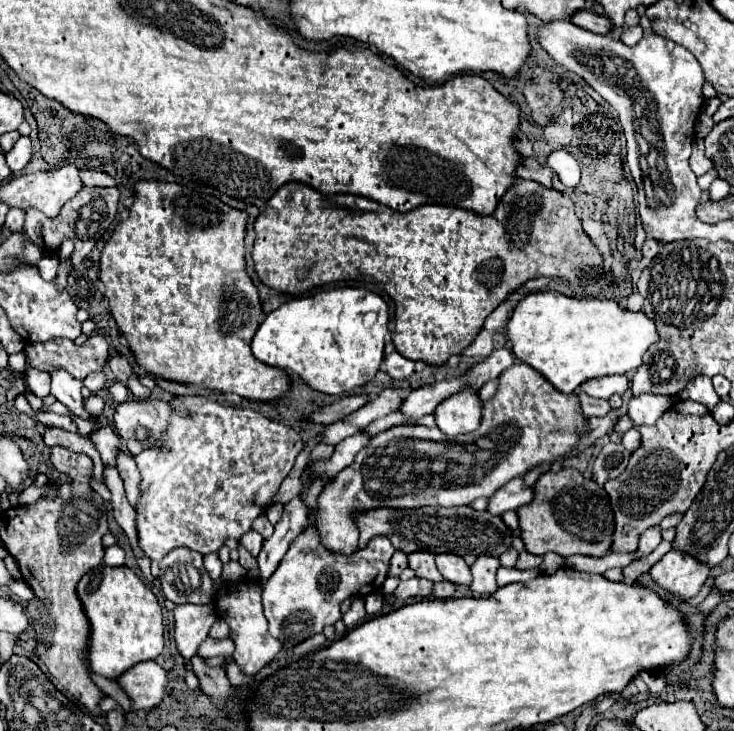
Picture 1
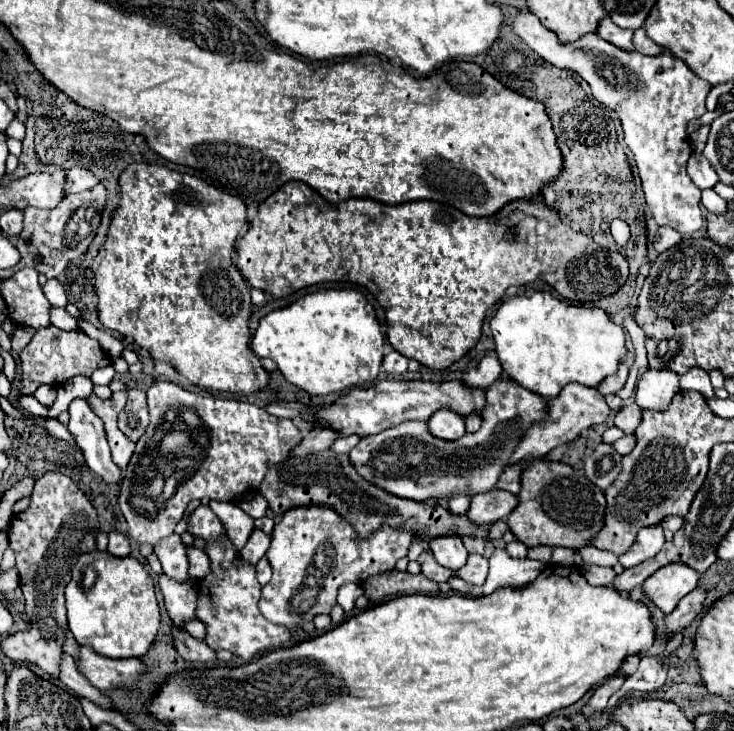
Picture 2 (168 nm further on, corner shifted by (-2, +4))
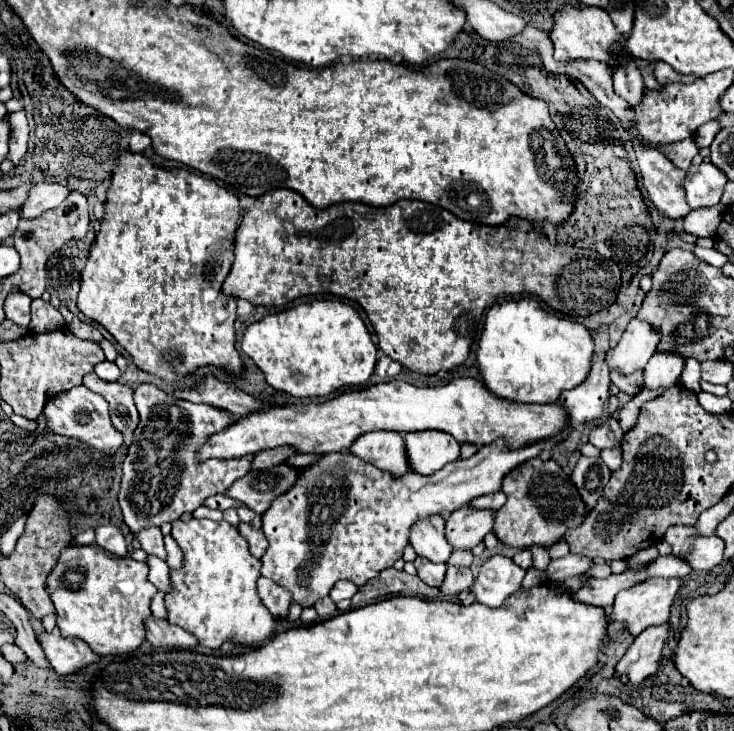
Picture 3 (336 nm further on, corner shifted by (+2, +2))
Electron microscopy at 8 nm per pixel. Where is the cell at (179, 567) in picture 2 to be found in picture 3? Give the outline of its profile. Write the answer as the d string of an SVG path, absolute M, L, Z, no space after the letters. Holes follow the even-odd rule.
M147 527L147 529L141 529L139 533L135 533L135 539L141 543L141 549L151 553L151 555L157 555L161 559L165 559L165 547L163 547L163 535L161 535L161 529L159 527Z

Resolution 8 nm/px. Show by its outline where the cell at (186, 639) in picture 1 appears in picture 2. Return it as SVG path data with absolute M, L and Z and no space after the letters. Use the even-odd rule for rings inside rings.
M165 575L159 577L159 587L165 599L165 609L173 621L173 625L181 631L185 631L185 623L195 621L195 607L199 601L199 595L195 591L193 583L177 583L173 579L167 579Z

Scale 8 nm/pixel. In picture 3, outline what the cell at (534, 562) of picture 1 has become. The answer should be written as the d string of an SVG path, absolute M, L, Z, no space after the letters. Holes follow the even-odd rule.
M533 545L531 547L531 553L533 553L533 567L545 571L547 565L549 565L549 561L551 561L549 551L545 547L541 547L541 545Z

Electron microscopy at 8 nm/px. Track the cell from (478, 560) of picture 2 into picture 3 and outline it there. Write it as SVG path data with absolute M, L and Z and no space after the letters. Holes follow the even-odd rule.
M449 567L445 581L439 585L439 591L445 597L455 597L461 591L469 589L471 585L473 585L473 573L469 567Z

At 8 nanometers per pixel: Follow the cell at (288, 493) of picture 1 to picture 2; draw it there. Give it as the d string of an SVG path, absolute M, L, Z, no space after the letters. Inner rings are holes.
M211 501L209 507L213 509L213 513L221 519L221 523L225 525L225 531L231 539L231 543L235 545L235 549L243 549L247 537L251 535L251 531L255 529L253 525L253 517L247 515L241 507L233 505L233 503L219 503L219 501Z

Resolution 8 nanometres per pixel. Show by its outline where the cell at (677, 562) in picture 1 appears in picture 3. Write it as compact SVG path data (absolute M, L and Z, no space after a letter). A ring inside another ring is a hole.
M649 577L647 581L641 581L639 585L633 585L629 589L623 589L617 593L609 621L621 621L625 629L637 637L643 629L653 627L653 625L663 625L669 619L669 609L671 603L681 587L679 579L661 579L661 577Z

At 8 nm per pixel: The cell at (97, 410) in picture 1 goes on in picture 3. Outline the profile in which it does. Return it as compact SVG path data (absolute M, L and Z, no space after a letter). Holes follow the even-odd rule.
M79 385L77 389L71 389L67 393L59 393L59 395L51 397L51 401L47 401L45 411L43 411L43 415L45 415L45 431L85 441L87 445L91 445L93 449L97 449L97 451L101 451L105 455L115 453L123 445L123 435L113 427L107 407L109 405L107 405L107 401L103 397L89 391L87 387Z

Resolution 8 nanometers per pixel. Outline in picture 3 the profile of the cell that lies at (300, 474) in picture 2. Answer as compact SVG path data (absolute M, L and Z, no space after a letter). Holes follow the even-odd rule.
M275 465L265 471L251 471L247 473L247 477L235 481L235 485L231 485L225 495L241 501L245 507L261 515L267 511L275 497L293 487L297 473L297 469L287 465Z

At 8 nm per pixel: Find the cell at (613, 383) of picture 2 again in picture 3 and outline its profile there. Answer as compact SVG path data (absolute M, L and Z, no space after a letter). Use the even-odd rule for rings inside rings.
M633 317L619 345L607 351L607 365L609 369L619 369L623 373L644 369L649 357L655 353L657 345L659 345L659 331L651 327L651 323Z

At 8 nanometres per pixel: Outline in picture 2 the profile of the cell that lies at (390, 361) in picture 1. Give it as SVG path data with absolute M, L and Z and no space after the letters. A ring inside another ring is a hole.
M391 351L389 355L385 355L383 359L383 371L391 373L391 375L401 375L407 371L407 365L409 365L409 359L403 357L401 353L397 351Z

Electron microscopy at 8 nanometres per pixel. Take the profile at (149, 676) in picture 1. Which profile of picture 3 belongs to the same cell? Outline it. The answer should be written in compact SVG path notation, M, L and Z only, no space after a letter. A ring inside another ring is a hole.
M55 627L51 633L43 631L37 635L37 641L45 653L45 659L59 675L69 675L79 671L81 667L99 661L99 655L95 655L85 641L61 637L59 629Z

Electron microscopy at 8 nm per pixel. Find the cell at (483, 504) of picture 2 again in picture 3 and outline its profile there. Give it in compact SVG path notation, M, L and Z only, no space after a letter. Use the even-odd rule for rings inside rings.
M471 505L459 507L447 517L447 541L453 549L473 549L493 529L493 515L493 511L477 511Z

